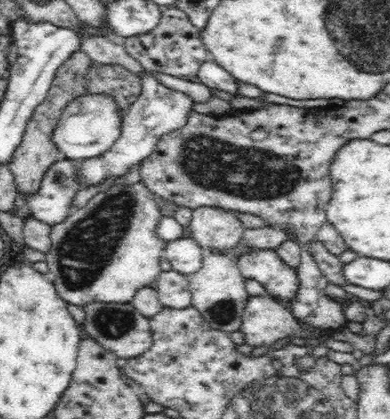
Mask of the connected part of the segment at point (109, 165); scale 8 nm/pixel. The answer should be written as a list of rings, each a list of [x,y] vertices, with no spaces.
[[[144,73],[140,79],[142,80],[142,91],[137,100],[133,101],[125,110],[123,118],[121,118],[121,136],[115,140],[115,144],[109,148],[102,156],[85,160],[79,168],[77,168],[77,179],[83,187],[99,184],[103,182],[103,186],[123,179],[129,168],[135,164],[141,164],[145,158],[153,154],[160,138],[173,130],[179,130],[187,124],[187,116],[193,111],[195,103],[189,95],[173,90],[161,83],[155,78],[153,73]]]

